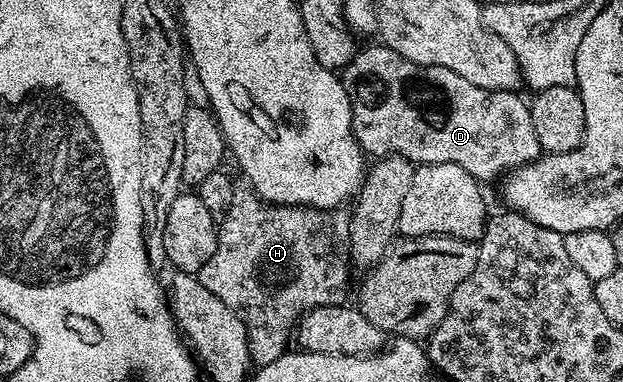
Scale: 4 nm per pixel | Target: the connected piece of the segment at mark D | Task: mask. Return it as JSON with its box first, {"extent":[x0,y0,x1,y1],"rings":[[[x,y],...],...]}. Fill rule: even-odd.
{"extent":[340,42,542,182],"rings":[[[373,42],[370,48],[362,47],[354,56],[353,61],[346,64],[340,73],[343,86],[347,90],[347,98],[351,98],[351,114],[353,115],[353,137],[357,139],[357,145],[361,147],[362,152],[373,158],[383,156],[402,156],[412,162],[413,165],[419,164],[438,164],[439,162],[451,162],[455,166],[463,166],[467,174],[471,174],[476,180],[488,182],[498,176],[504,177],[515,168],[521,168],[525,164],[532,164],[538,156],[542,155],[539,146],[539,138],[535,138],[535,125],[531,122],[531,110],[527,100],[517,96],[516,91],[511,92],[492,92],[483,86],[475,86],[475,82],[467,82],[467,78],[459,78],[455,70],[443,70],[443,66],[427,66],[426,64],[416,64],[403,54],[385,47],[384,43]]]}

